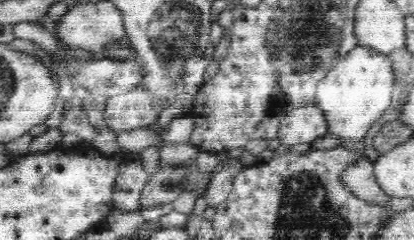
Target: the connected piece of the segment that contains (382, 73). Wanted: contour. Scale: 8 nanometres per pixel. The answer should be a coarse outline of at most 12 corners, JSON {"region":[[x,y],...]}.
{"region":[[358,44],[317,84],[331,134],[363,138],[390,108],[392,59]]}

